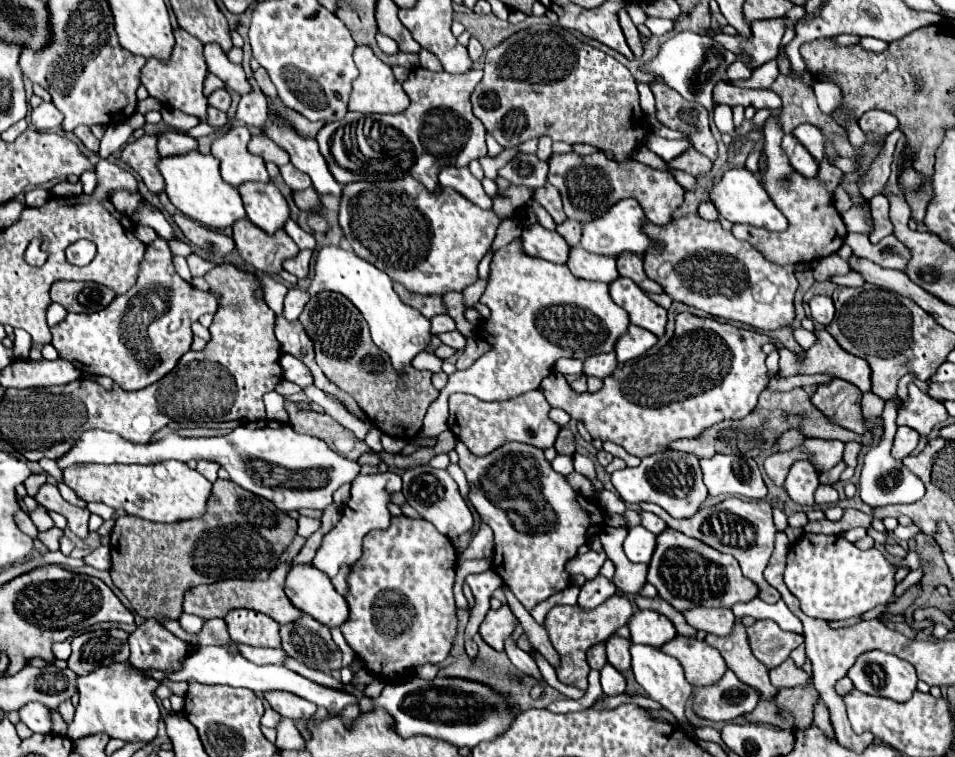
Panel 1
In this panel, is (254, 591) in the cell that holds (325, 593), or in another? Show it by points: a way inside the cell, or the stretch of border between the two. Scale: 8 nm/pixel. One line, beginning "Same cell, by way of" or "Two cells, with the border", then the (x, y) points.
Two cells, with the border (294, 565), (293, 568), (290, 569), (289, 575), (286, 577), (284, 587), (285, 594), (289, 597), (289, 600), (299, 610), (302, 610), (304, 613)

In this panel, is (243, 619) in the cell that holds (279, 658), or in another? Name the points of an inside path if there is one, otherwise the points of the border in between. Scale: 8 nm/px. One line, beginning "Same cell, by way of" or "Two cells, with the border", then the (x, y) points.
Two cells, with the border (238, 645), (246, 644), (247, 646), (265, 648), (282, 647)

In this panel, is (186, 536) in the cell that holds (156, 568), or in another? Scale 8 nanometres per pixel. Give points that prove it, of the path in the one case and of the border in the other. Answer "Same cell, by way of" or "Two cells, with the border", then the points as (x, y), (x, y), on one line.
Same cell, by way of (175, 552)

